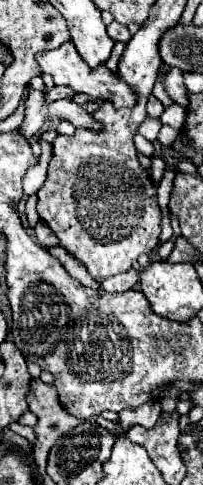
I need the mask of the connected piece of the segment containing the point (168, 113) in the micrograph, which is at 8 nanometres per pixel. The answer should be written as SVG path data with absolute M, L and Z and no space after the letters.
M171 104L161 114L161 122L175 128L175 130L179 130L179 126L183 126L183 118L185 118L185 108L181 108L179 104Z

